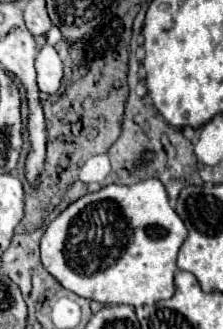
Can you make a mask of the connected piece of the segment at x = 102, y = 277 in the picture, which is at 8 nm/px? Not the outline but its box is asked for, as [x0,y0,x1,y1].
[41,178,187,304]

